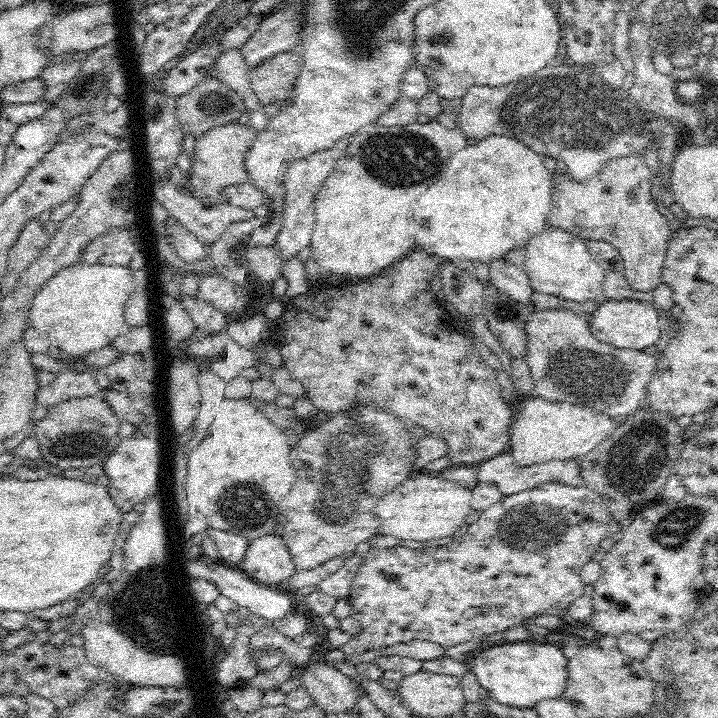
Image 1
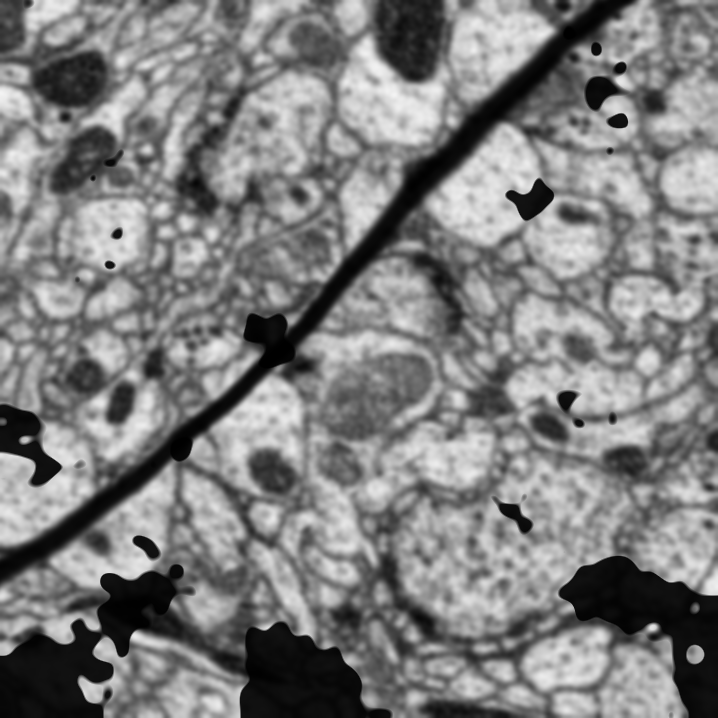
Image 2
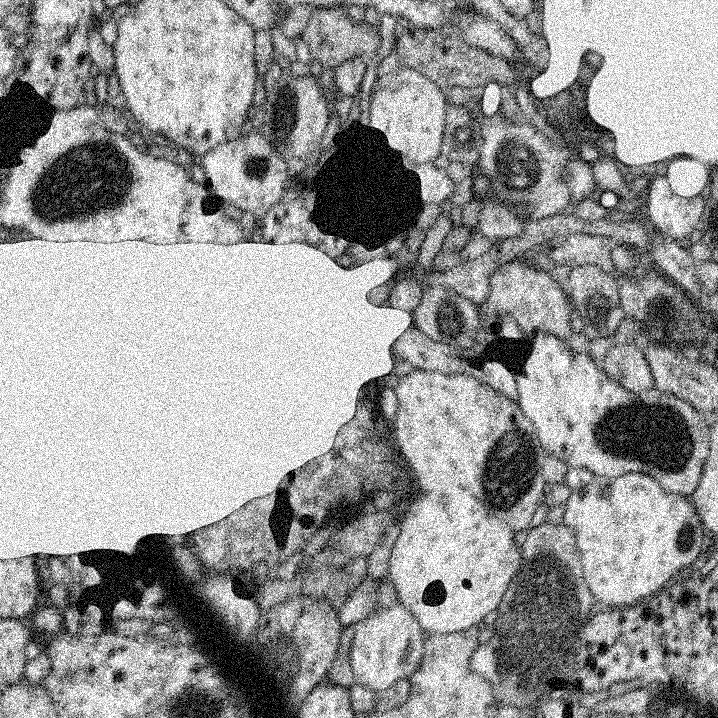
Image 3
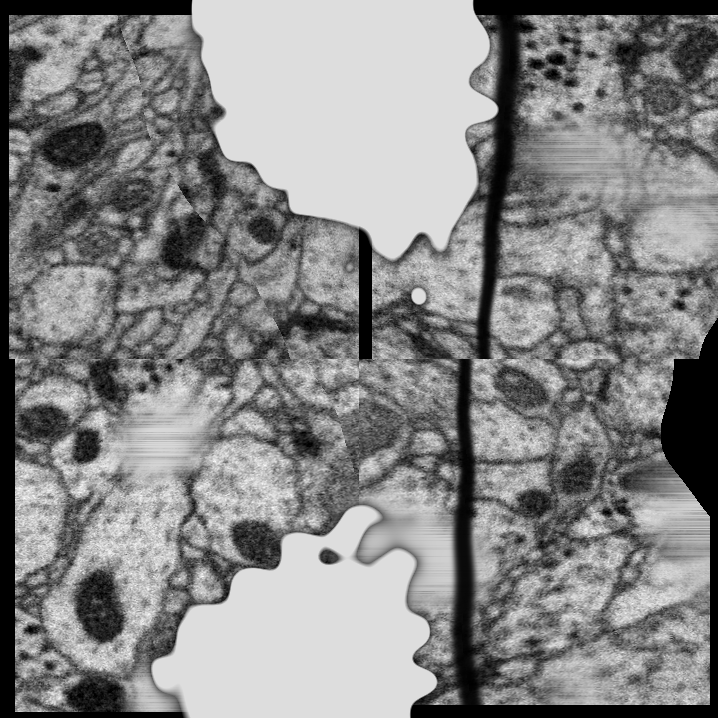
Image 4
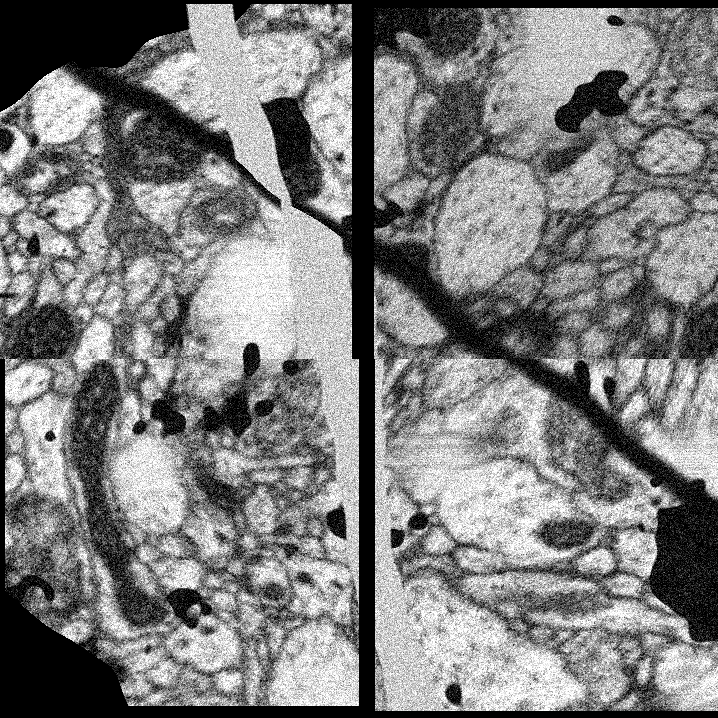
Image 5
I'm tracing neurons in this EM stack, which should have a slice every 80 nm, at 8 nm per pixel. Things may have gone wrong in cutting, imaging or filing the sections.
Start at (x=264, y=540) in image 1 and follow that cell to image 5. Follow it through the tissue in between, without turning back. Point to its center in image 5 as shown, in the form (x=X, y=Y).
(x=648, y=553)

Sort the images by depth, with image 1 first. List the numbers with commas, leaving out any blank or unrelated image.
1, 3, 4, 2, 5

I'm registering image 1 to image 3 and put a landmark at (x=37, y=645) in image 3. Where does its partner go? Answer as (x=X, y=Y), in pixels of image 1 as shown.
(x=601, y=644)

